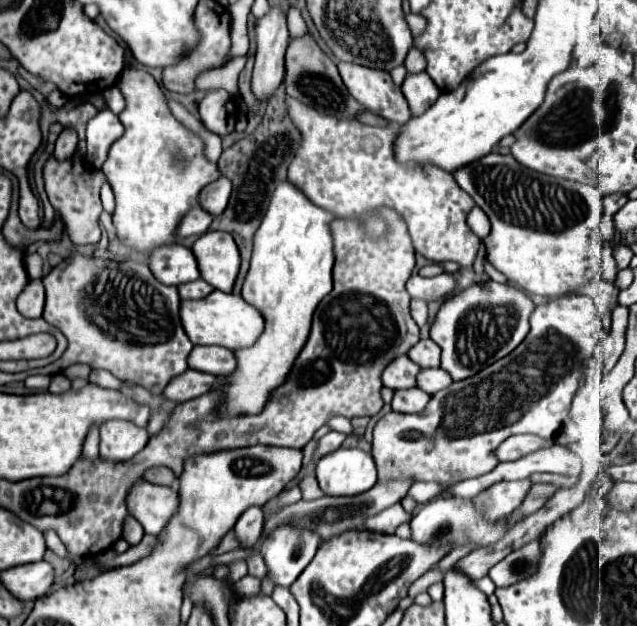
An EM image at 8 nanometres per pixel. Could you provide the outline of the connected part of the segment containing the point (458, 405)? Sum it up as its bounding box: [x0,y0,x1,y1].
[373,294,603,486]

